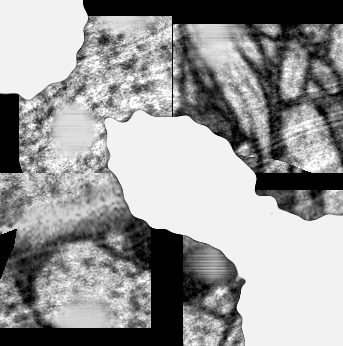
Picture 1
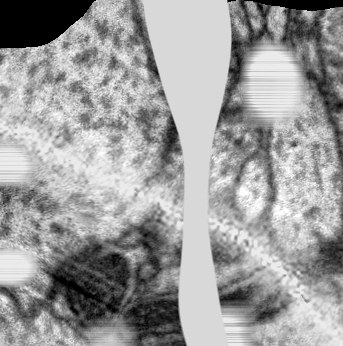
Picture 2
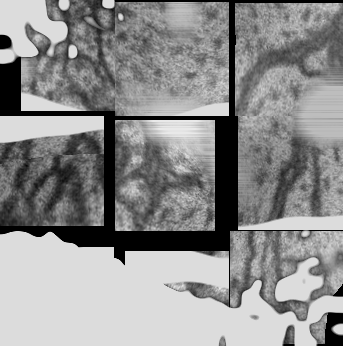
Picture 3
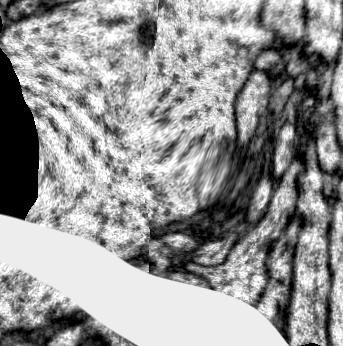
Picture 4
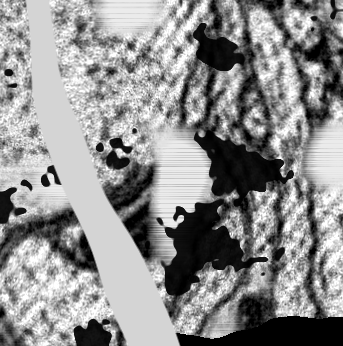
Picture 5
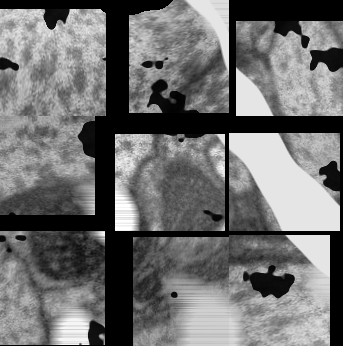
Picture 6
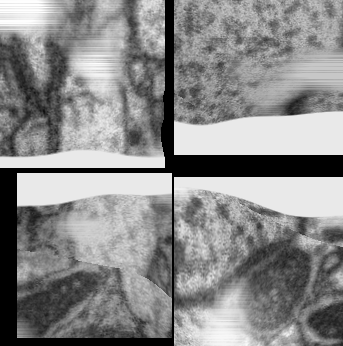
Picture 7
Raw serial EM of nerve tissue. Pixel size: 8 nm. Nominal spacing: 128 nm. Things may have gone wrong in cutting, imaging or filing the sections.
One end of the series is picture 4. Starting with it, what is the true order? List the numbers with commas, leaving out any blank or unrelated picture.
4, 5, 3, 1, 7, 2, 6

